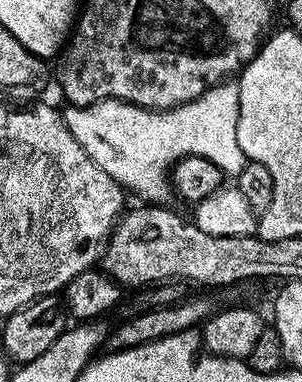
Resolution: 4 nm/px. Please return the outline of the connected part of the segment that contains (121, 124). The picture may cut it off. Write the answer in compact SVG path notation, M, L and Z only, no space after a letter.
M234 82L216 84L195 100L175 108L159 110L142 108L127 100L102 100L66 110L64 119L68 130L96 165L123 189L143 196L146 202L162 202L166 195L171 195L168 173L186 156L210 159L221 165L222 173L230 178L237 178L248 162L244 150L240 150L240 142L236 142L238 86Z

